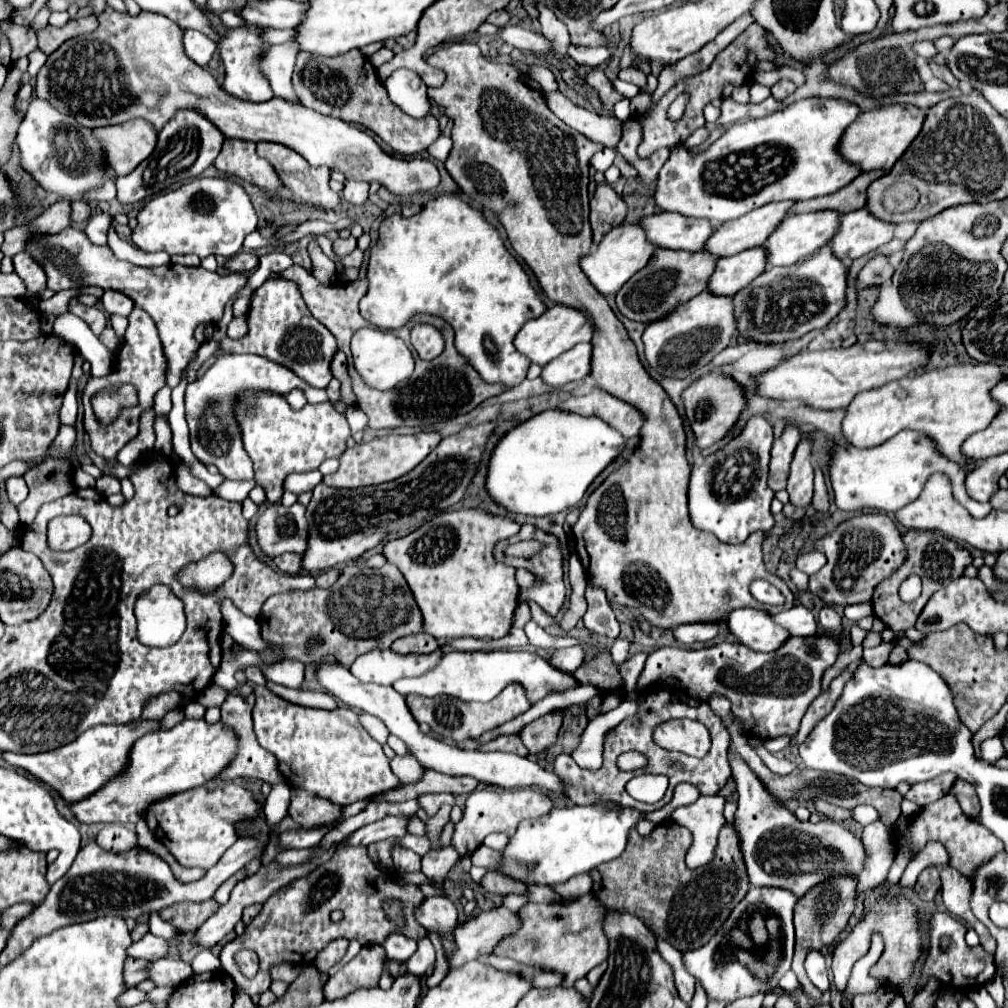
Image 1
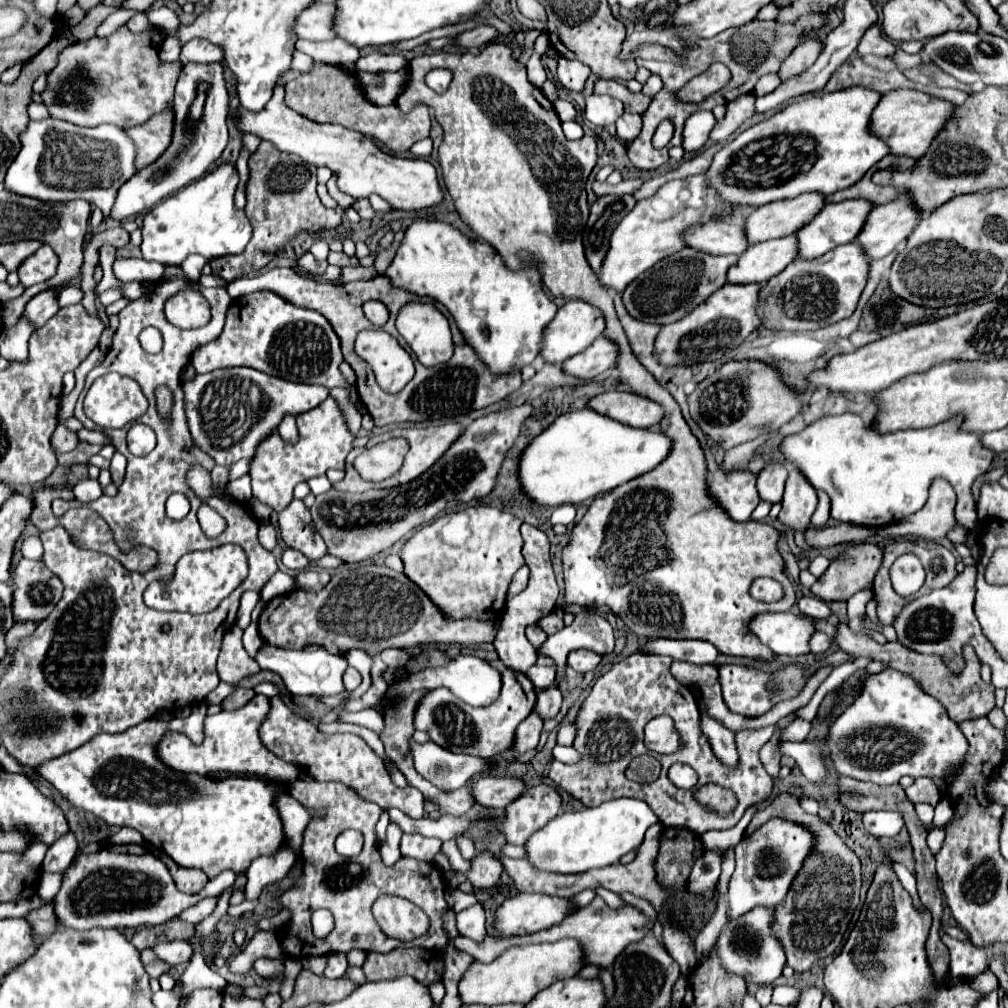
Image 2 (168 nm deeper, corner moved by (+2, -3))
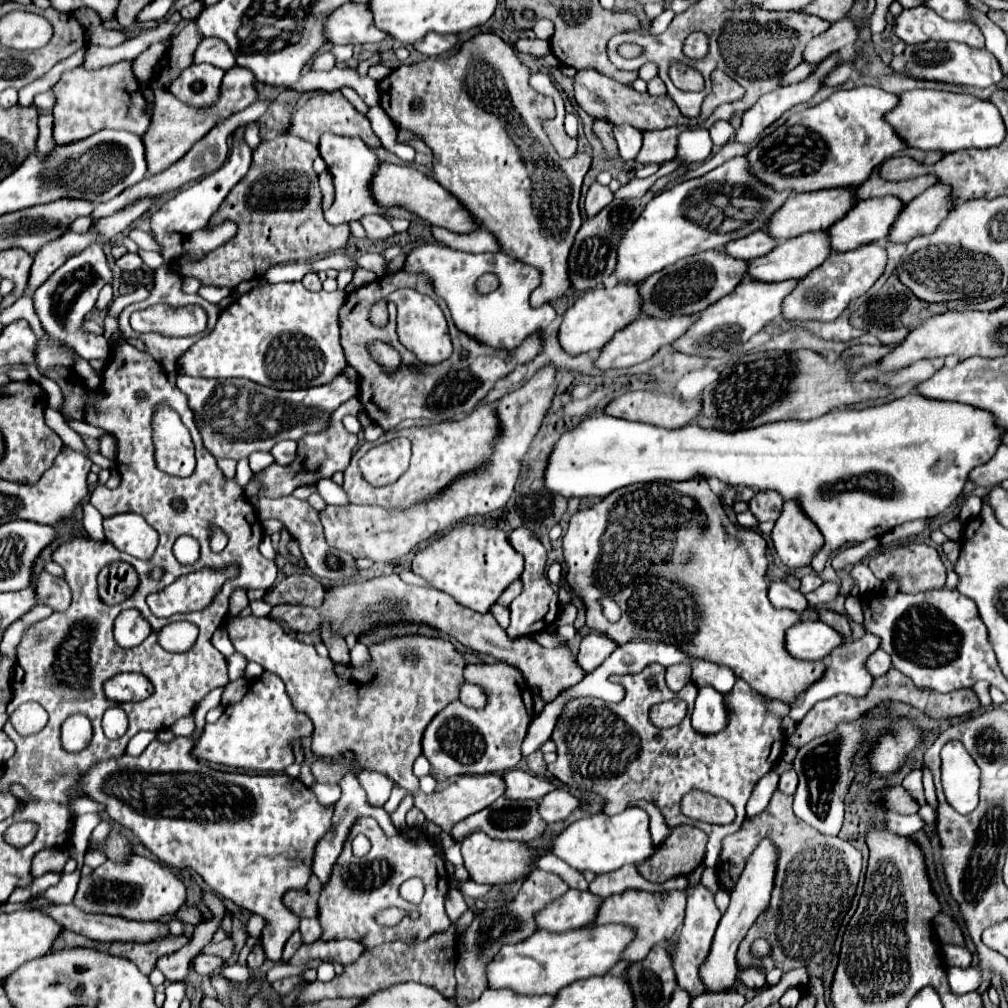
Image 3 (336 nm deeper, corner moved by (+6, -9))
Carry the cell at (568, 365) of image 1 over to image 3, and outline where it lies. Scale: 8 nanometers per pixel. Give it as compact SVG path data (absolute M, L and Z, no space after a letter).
M693 314L693 316L671 316L671 318L641 316L639 320L635 320L635 324L629 324L627 328L617 332L617 336L613 336L613 340L601 350L601 354L597 358L597 366L601 370L607 370L607 368L627 368L627 366L645 362L653 354L657 354L661 346L667 346L667 344L673 344L675 340L679 340L697 322L697 318L699 318L699 314Z

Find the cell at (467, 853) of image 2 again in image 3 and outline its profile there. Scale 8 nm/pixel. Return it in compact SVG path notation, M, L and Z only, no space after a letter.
M467 880L467 882L461 882L459 890L463 896L481 898L481 896L489 894L491 888L493 888L493 886L489 886L489 884L477 884L477 882L473 882L473 880Z

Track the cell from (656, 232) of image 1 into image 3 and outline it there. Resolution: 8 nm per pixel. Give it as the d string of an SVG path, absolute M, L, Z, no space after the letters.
M757 230L745 238L739 238L739 240L733 240L725 246L725 250L731 254L731 256L737 256L737 258L743 258L743 260L751 260L751 258L759 258L759 256L765 256L767 252L771 252L775 246L779 244L777 238L773 238L767 230Z

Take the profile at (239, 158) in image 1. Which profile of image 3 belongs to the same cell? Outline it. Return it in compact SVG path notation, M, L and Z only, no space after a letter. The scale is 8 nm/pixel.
M249 122L245 126L245 140L247 140L247 144L251 148L259 146L259 142L261 142L261 138L259 138L259 122Z

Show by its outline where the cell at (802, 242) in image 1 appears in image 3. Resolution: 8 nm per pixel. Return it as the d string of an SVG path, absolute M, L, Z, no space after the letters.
M881 196L881 198L869 198L869 200L859 200L847 214L843 220L835 222L829 228L831 234L831 248L833 252L849 252L849 250L857 250L863 244L871 244L871 242L879 242L885 240L895 224L895 220L899 218L901 210L903 210L903 200L899 200L897 196Z

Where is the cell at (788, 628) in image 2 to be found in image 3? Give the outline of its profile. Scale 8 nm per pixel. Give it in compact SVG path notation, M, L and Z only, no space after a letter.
M803 620L795 624L789 628L785 640L789 654L799 660L823 660L845 642L837 630L821 620Z

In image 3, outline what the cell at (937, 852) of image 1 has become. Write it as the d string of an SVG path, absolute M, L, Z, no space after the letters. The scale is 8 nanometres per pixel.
M922 769L922 773L924 793L925 796L927 796L927 802L931 802L931 804L937 804L937 798L935 798L935 786L932 772L929 771L929 769Z

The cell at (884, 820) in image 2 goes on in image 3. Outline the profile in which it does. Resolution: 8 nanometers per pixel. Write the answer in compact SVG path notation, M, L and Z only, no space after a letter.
M887 812L885 816L885 826L899 836L911 836L915 832L919 832L925 826L925 820L919 814L911 814L911 816L901 816L895 812Z

